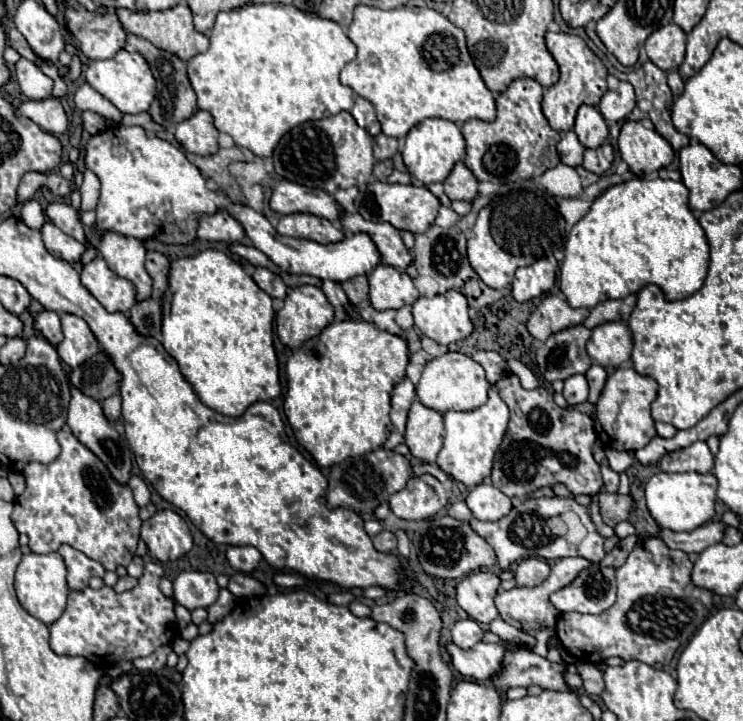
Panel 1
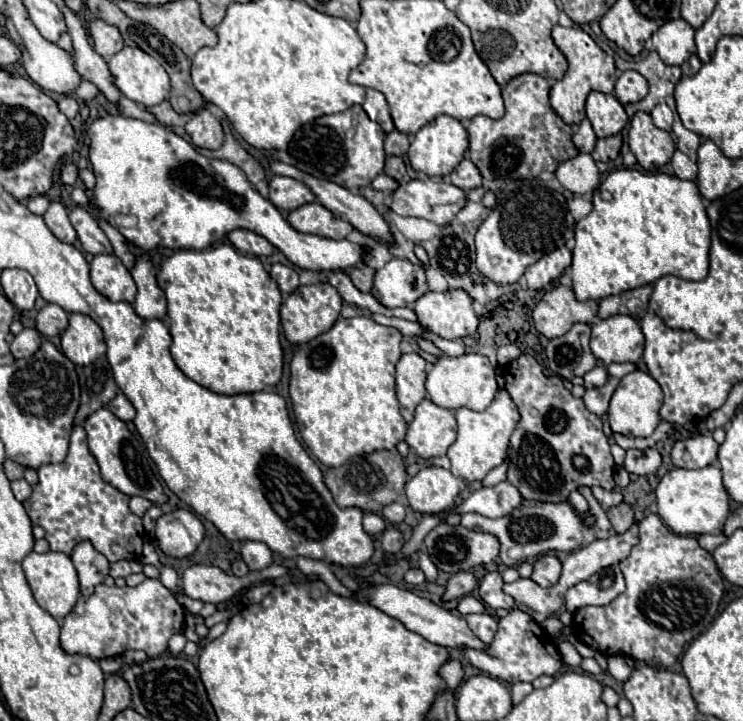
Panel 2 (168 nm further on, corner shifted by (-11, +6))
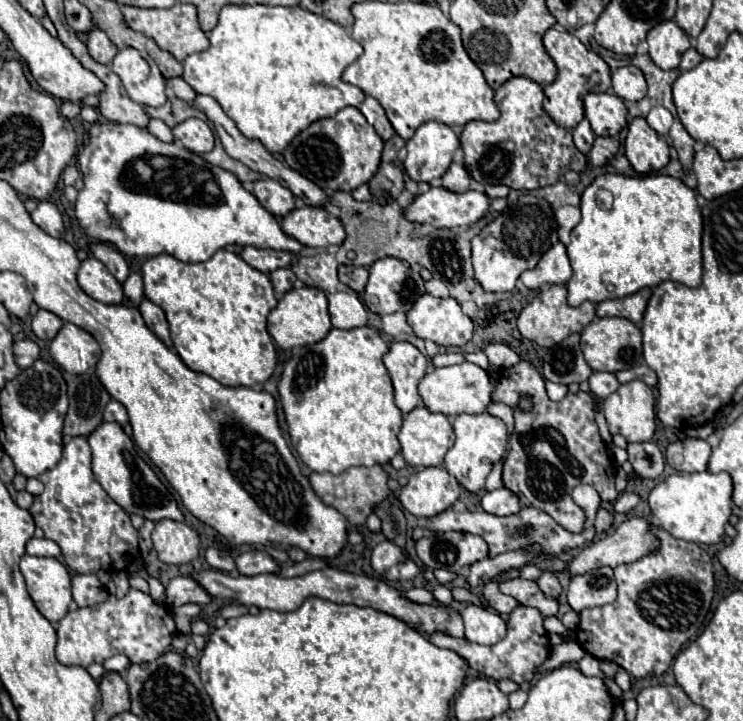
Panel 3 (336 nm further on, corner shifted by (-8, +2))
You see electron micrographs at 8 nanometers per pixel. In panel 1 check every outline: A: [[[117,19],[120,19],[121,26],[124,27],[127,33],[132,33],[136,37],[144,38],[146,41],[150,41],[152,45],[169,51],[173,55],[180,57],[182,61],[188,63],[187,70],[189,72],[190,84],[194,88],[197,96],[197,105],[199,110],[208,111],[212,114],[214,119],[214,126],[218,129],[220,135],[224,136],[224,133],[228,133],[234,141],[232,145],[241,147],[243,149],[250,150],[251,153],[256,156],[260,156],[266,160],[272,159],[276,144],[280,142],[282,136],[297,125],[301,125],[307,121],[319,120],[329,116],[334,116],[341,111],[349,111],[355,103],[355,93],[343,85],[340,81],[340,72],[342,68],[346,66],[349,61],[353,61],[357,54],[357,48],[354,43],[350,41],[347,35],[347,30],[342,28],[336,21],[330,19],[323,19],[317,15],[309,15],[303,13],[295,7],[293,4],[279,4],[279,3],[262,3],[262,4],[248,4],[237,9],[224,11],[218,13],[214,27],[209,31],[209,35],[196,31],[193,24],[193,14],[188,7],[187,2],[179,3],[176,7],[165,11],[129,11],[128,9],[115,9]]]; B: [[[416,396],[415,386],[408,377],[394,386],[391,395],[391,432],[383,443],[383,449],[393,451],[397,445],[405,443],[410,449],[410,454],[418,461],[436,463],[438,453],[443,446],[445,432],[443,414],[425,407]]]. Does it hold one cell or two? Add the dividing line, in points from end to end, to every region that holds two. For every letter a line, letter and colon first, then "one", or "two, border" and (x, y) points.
A: two, border (209, 35), (206, 50), (195, 54), (188, 62)
B: two, border (416, 397), (411, 402), (407, 412), (404, 427), (405, 442)

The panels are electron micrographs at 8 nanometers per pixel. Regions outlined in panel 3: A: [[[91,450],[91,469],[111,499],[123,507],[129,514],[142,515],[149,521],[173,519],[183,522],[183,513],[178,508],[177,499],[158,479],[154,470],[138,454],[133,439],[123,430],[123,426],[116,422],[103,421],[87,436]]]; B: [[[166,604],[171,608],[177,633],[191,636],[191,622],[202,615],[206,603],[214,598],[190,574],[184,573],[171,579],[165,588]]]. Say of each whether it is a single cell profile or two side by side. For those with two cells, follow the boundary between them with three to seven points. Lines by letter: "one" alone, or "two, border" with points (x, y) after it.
A: one
B: two, border (171, 608), (190, 602), (199, 604), (202, 608)

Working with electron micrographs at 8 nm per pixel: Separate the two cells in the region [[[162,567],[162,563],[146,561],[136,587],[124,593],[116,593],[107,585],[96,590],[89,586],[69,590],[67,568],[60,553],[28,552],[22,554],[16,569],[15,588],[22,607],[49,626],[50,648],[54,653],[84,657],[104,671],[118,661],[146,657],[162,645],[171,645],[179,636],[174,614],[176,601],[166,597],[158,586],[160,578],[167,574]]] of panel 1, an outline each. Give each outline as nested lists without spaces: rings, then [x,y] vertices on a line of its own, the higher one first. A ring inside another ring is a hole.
[[[28,552],[27,554],[22,554],[22,560],[16,569],[15,588],[22,607],[30,615],[43,621],[46,626],[55,623],[64,613],[69,593],[67,568],[60,553],[41,554]]]
[[[146,561],[136,587],[124,593],[116,593],[107,585],[96,590],[89,586],[69,590],[64,613],[49,626],[52,651],[57,655],[84,657],[98,670],[104,671],[118,661],[132,662],[154,653],[162,645],[171,645],[172,640],[179,636],[174,614],[176,601],[166,597],[158,586],[160,578],[167,574],[162,567],[162,563]]]

